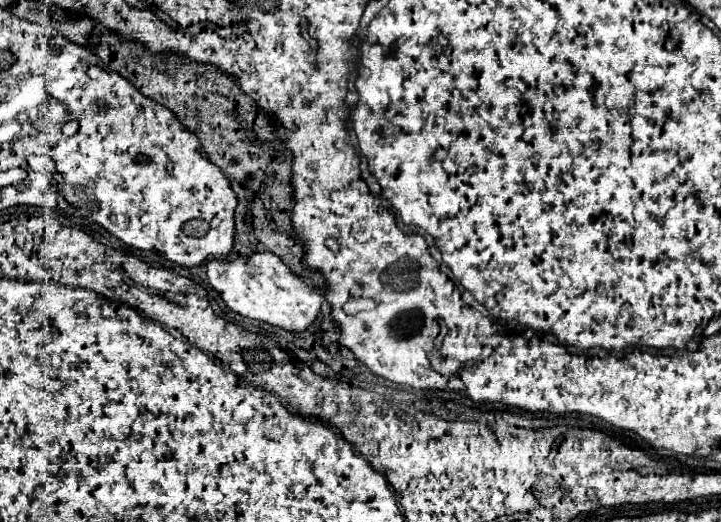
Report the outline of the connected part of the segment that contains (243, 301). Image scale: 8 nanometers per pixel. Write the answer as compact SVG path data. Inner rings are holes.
M253 252L234 261L212 258L205 264L209 285L219 291L225 305L249 319L265 321L289 331L305 331L319 313L323 295L311 279L299 279L273 253Z

